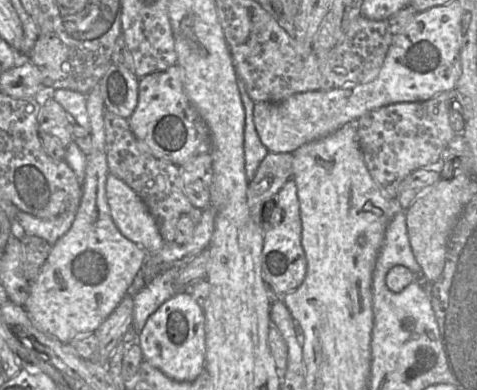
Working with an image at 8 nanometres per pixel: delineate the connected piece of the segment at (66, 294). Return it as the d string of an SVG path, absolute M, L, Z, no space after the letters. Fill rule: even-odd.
M99 84L86 95L86 105L92 135L92 150L87 157L81 202L72 226L52 245L40 273L33 282L30 282L30 292L24 306L25 311L40 330L62 343L70 343L78 334L95 333L127 295L134 278L147 264L149 257L149 253L143 247L120 232L110 213L106 195L106 181L110 171L105 148L105 106Z

